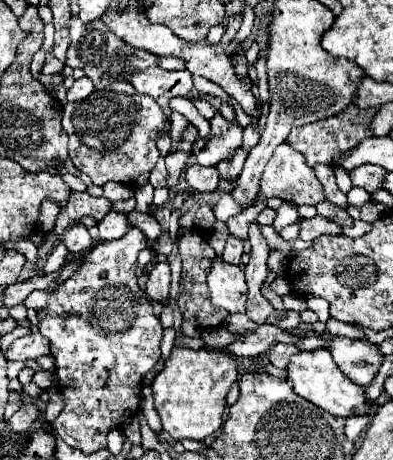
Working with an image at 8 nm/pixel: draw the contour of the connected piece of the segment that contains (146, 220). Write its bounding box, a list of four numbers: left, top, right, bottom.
[129,212,163,240]

